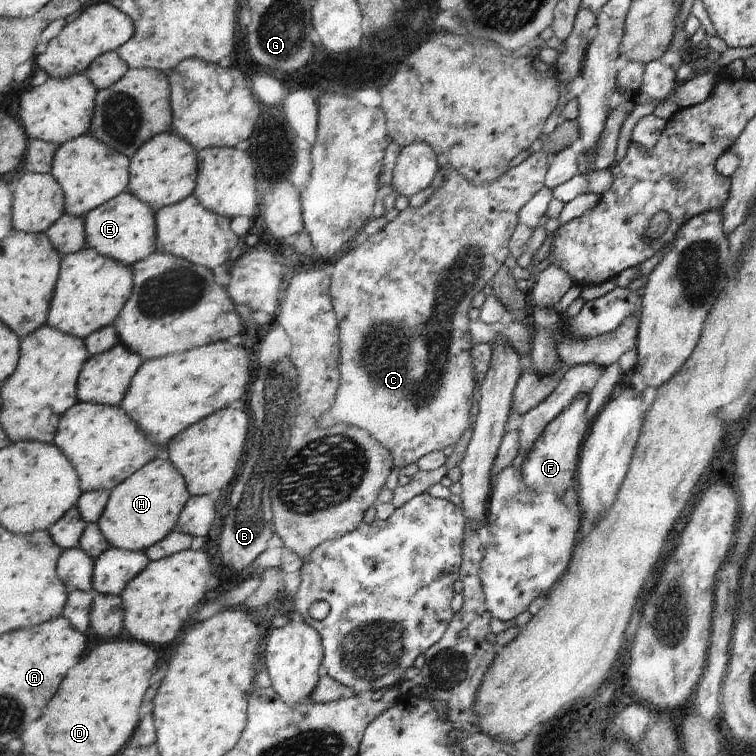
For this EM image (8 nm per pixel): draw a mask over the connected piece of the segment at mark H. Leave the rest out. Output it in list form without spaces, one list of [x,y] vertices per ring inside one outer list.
[[[166,456],[159,457],[112,490],[98,525],[113,547],[133,552],[145,551],[176,530],[191,496],[188,482],[176,465]]]

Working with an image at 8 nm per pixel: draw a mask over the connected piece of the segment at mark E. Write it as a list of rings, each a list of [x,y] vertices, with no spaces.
[[[129,190],[92,210],[84,221],[87,247],[96,249],[103,256],[113,257],[113,260],[119,260],[129,267],[157,251],[155,210]]]

